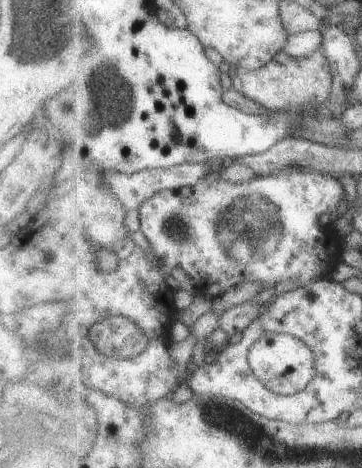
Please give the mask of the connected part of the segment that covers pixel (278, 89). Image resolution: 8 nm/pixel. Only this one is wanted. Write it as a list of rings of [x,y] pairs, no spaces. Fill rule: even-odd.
[[[325,44],[319,48],[319,52],[311,58],[291,58],[289,54],[285,54],[285,50],[281,51],[269,64],[255,70],[247,70],[231,68],[229,73],[233,80],[233,88],[245,96],[249,96],[255,102],[261,102],[265,108],[269,110],[286,110],[298,109],[303,104],[311,104],[315,100],[329,100],[334,97],[331,94],[333,88],[333,76],[327,62],[329,58],[325,56]]]

